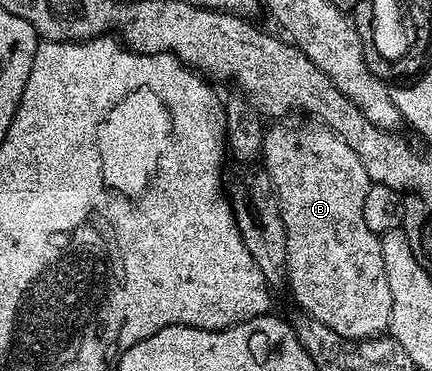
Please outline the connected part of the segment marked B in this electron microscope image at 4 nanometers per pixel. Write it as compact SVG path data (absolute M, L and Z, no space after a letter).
M275 124L275 126L266 131L263 136L263 149L261 162L264 162L265 173L271 178L271 182L275 185L275 195L279 201L281 208L281 220L283 227L287 233L287 264L285 267L285 282L291 285L291 294L295 297L295 302L300 306L302 313L309 318L321 320L321 324L325 324L329 328L333 328L333 332L337 332L342 338L354 338L362 340L365 338L373 338L382 335L384 331L390 327L391 313L393 312L393 296L389 292L389 276L385 276L385 256L381 256L381 238L375 234L365 224L365 192L369 192L372 180L369 172L365 172L365 164L361 164L361 160L357 156L357 152L353 152L353 148L349 148L349 144L345 144L345 140L341 140L339 134L335 134L332 130L328 130L322 124L314 124L315 126L283 126L287 124Z

